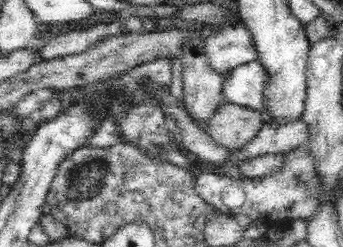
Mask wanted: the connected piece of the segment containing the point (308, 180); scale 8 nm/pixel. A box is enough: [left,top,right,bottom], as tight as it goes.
[196,142,320,225]

